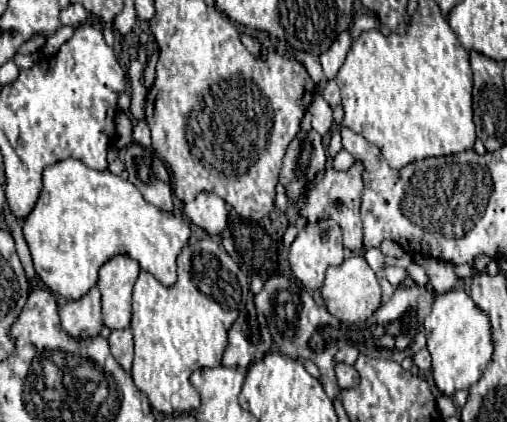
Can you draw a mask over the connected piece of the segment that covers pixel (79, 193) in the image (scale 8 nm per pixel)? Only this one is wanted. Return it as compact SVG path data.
M63 159L55 165L47 165L43 173L43 191L33 211L23 219L23 237L29 243L35 271L41 281L65 299L81 299L95 283L99 267L115 255L131 255L139 261L141 269L149 271L161 285L175 283L175 259L191 237L189 225L173 213L163 213L149 205L139 189L111 171L95 171L83 165L79 159Z

